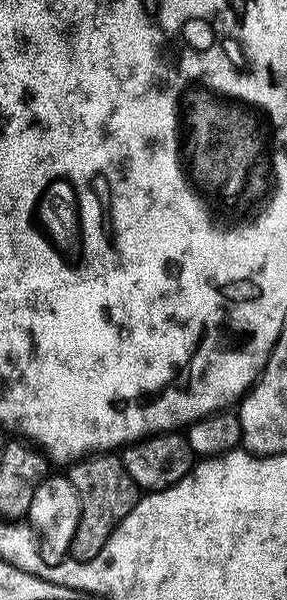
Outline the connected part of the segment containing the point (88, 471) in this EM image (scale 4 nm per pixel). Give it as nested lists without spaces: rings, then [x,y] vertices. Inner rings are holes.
[[[93,454],[69,467],[66,475],[71,480],[81,502],[81,513],[78,517],[77,530],[70,542],[68,556],[73,560],[89,560],[95,558],[110,542],[110,534],[134,510],[140,500],[142,490],[126,474],[123,459],[116,454]]]

